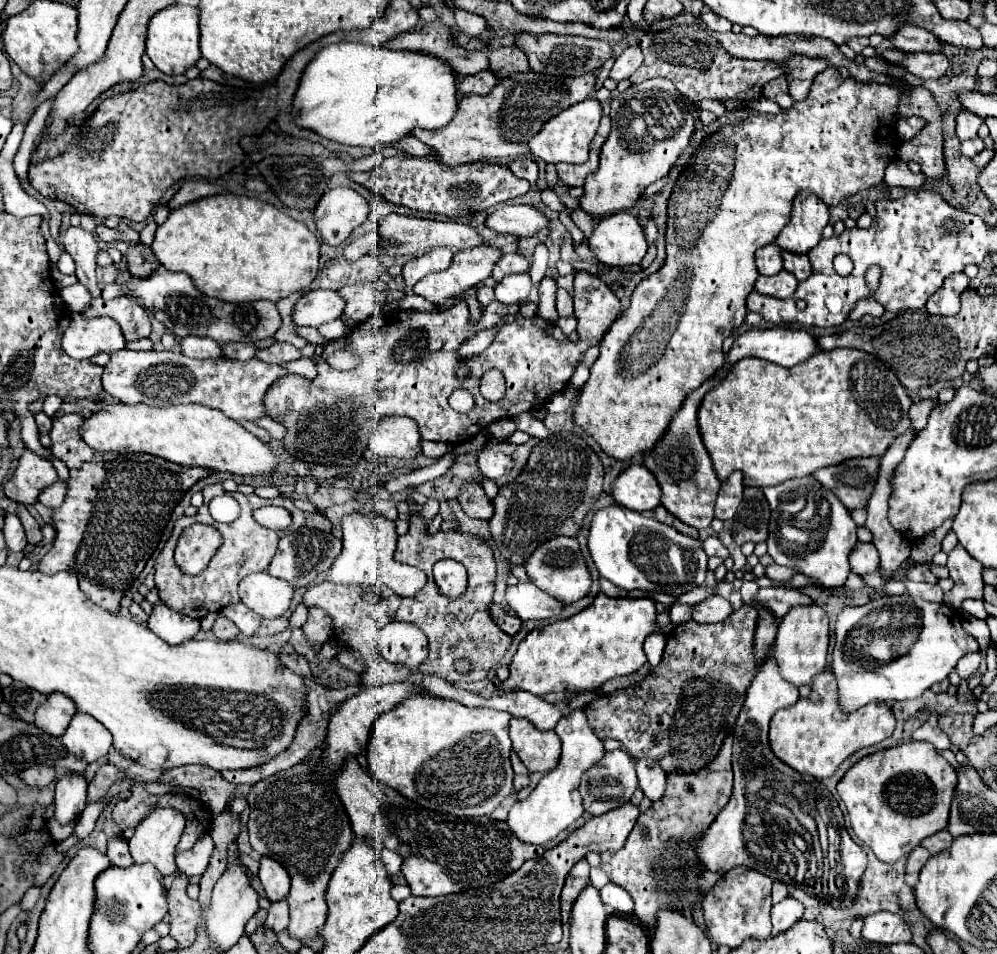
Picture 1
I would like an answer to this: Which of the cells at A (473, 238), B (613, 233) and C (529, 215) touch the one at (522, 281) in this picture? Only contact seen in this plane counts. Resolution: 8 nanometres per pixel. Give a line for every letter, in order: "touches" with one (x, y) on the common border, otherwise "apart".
A: apart
B: apart
C: apart

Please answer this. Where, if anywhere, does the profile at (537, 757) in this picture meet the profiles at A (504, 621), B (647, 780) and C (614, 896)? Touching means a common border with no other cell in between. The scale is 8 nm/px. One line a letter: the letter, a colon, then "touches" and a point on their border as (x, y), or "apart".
A: apart
B: apart
C: apart

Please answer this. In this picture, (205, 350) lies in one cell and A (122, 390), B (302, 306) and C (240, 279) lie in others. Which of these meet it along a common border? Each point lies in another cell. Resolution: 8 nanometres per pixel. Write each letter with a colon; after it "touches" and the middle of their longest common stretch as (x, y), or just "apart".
A: touches (198, 359)
B: apart
C: apart

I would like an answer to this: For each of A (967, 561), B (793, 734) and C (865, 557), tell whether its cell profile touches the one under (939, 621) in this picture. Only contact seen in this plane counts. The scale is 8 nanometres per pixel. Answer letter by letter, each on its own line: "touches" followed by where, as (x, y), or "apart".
A: touches (950, 605)
B: touches (838, 700)
C: apart

